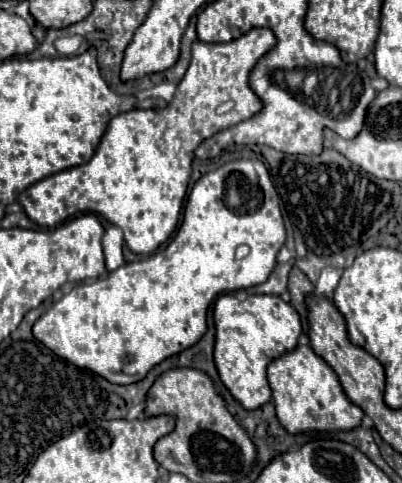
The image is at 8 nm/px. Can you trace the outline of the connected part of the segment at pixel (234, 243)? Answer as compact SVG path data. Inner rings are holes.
M237 159L203 175L191 189L183 223L173 241L143 261L125 263L107 277L75 285L51 309L37 319L33 335L55 355L77 367L89 369L111 383L131 385L141 381L155 365L195 345L207 331L207 309L221 293L265 283L275 267L279 249L285 245L285 225L279 195L267 167L257 159ZM123 373L133 377L109 377Z

